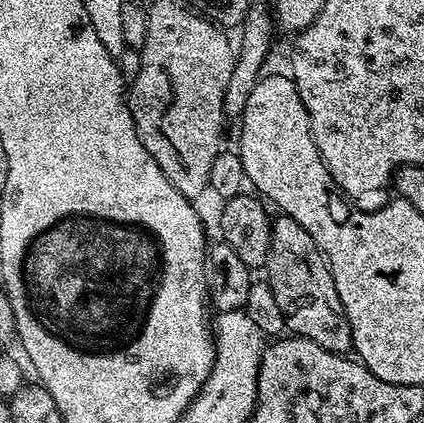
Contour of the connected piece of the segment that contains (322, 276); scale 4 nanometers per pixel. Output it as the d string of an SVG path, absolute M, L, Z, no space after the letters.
M284 214L278 217L273 220L267 261L267 272L273 276L269 275L267 281L274 290L275 301L282 311L286 329L292 335L319 342L323 350L348 353L353 347L351 326L345 317L339 290L335 286L335 278L329 269L325 253L321 251L315 238L311 238L311 234L307 234L307 230L299 226L299 222Z

